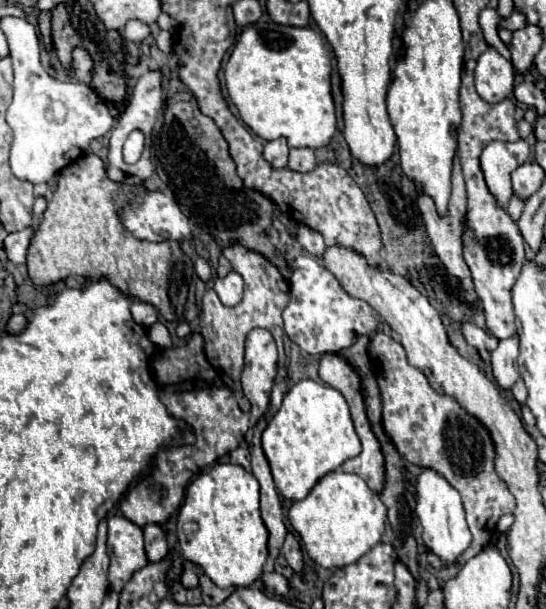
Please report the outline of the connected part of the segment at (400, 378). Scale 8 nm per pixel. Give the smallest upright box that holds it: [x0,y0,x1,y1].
[369,331,515,563]

